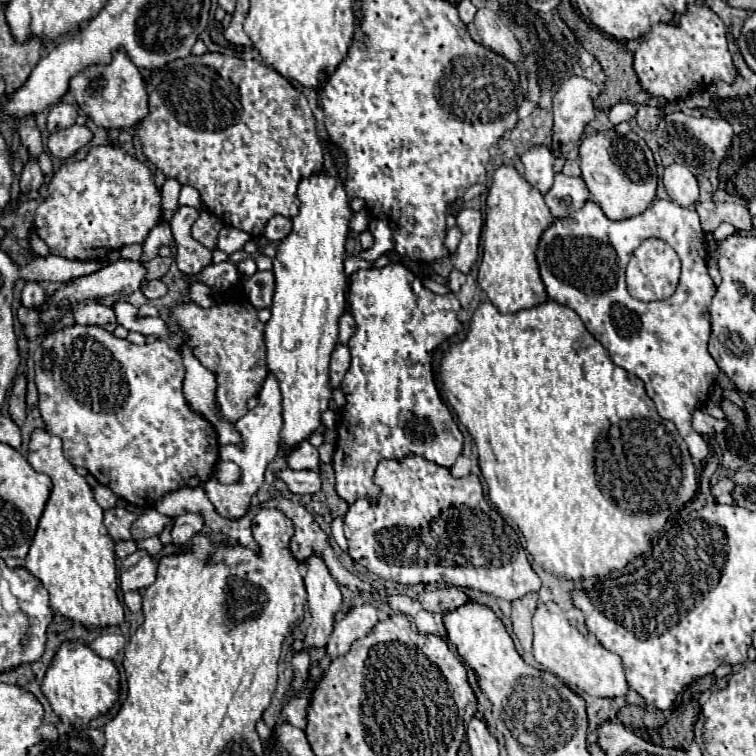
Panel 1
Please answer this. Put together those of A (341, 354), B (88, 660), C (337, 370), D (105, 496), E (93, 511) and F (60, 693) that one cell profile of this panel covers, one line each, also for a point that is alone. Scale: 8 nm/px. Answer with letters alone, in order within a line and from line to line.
A C
B F
D
E

